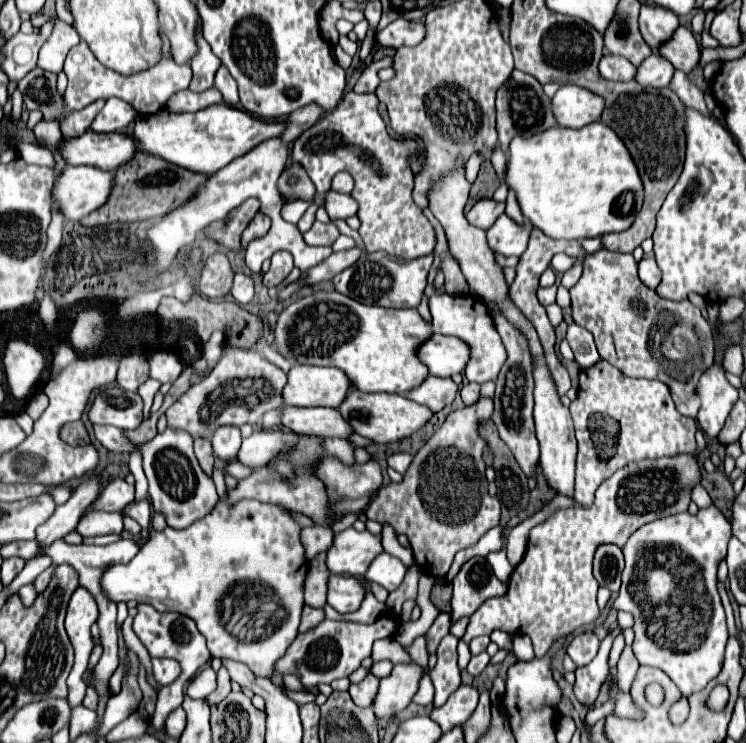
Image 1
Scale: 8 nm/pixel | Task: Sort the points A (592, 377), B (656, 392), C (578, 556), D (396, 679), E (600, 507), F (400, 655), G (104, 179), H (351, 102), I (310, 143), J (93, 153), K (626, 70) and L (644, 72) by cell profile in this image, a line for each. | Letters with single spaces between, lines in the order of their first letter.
A B
C E
D
F
G
H I
J
K
L

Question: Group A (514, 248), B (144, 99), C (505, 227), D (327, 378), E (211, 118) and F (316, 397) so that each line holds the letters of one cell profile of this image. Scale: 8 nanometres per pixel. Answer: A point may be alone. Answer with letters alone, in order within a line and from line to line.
A C
B
D F
E

